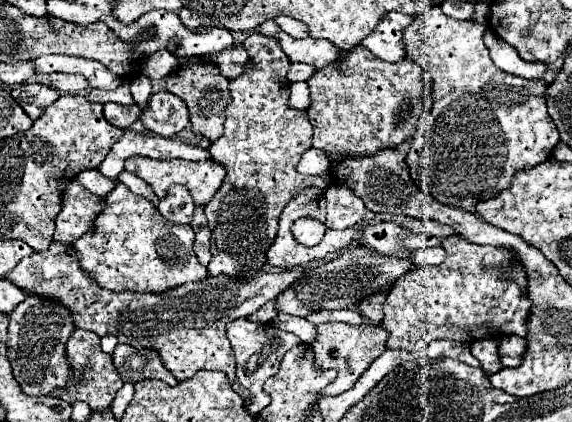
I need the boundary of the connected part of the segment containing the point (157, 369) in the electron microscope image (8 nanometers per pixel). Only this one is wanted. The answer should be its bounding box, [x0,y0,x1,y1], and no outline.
[112,344,178,386]

